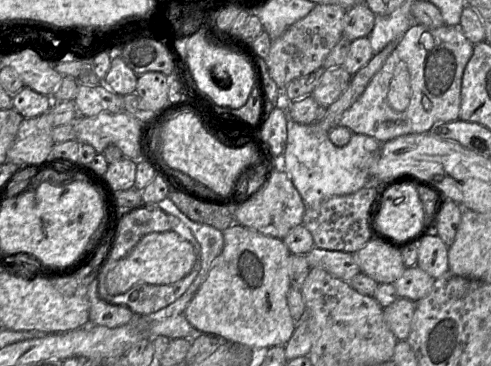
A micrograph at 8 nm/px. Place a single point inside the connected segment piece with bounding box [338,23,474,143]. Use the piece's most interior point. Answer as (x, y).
(436, 73)

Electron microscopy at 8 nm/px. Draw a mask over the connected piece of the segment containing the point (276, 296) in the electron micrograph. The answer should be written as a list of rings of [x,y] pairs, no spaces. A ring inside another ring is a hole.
[[[234,223],[223,231],[224,247],[212,263],[205,281],[193,296],[183,315],[197,333],[206,333],[241,348],[250,350],[285,346],[293,335],[297,323],[287,303],[290,284],[291,252],[283,239],[262,234],[254,229]]]

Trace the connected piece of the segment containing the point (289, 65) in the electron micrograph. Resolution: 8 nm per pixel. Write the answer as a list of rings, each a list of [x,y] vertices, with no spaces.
[[[317,4],[303,19],[291,25],[280,37],[271,40],[265,60],[268,72],[281,90],[293,80],[307,76],[323,66],[331,50],[344,36],[343,20],[347,9],[332,4]]]

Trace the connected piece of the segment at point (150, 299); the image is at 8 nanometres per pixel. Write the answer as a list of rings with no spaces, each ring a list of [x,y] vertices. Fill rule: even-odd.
[[[200,258],[190,273],[169,285],[136,283],[123,294],[111,296],[109,303],[127,306],[135,315],[149,316],[176,301],[195,280],[200,271]]]

